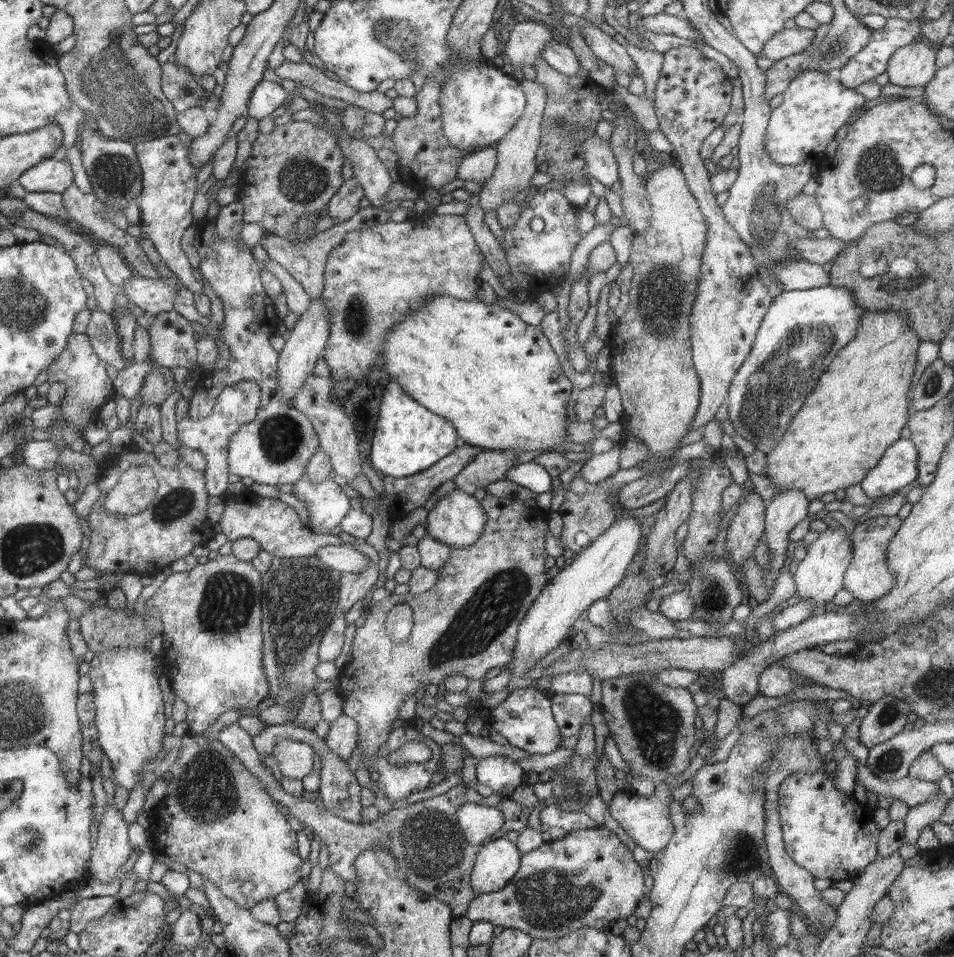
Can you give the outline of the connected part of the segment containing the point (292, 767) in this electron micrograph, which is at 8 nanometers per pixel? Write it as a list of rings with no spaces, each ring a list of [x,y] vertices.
[[[285,738],[277,742],[270,755],[278,761],[277,765],[284,778],[298,780],[310,774],[316,756],[314,749],[313,745],[305,741]]]

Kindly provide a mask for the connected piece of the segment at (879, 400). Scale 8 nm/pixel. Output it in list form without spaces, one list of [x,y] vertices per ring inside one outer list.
[[[865,309],[862,312],[862,320],[860,326],[858,326],[858,332],[854,336],[854,340],[850,341],[837,356],[837,359],[830,364],[830,367],[822,375],[822,384],[818,384],[818,388],[814,388],[814,396],[810,396],[810,404],[806,400],[805,406],[798,411],[794,420],[790,421],[790,428],[786,431],[785,437],[782,438],[773,450],[771,450],[767,456],[767,467],[764,476],[768,477],[776,486],[777,491],[785,491],[788,489],[800,489],[810,500],[818,498],[822,494],[827,492],[835,492],[839,488],[846,489],[850,485],[858,484],[868,474],[871,468],[877,466],[882,458],[882,452],[888,450],[890,446],[897,443],[900,438],[900,430],[906,426],[908,422],[908,390],[910,390],[910,384],[912,384],[912,376],[916,371],[916,351],[918,351],[919,343],[917,332],[914,332],[913,328],[910,328],[910,320],[906,318],[904,312],[894,312],[894,310],[886,310],[886,312],[870,312]]]

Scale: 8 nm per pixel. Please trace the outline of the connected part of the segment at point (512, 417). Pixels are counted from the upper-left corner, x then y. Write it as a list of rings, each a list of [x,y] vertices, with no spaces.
[[[447,295],[430,297],[422,307],[414,308],[410,315],[406,315],[400,323],[396,323],[390,333],[384,339],[384,351],[382,358],[378,360],[378,368],[386,369],[391,380],[402,385],[411,397],[425,405],[427,409],[437,413],[438,416],[445,417],[454,428],[458,430],[464,444],[484,448],[484,450],[517,450],[518,452],[554,452],[556,446],[564,444],[566,436],[566,424],[568,424],[568,400],[572,396],[574,384],[564,376],[558,356],[552,350],[552,346],[546,342],[546,336],[540,332],[540,326],[526,324],[516,314],[510,310],[504,310],[494,304],[484,304],[484,302],[456,300]]]

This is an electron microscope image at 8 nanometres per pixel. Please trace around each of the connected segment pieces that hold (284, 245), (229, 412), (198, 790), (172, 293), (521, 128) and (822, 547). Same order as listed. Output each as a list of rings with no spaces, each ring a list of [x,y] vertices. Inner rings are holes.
[[[371,204],[369,207],[361,208],[356,214],[352,215],[352,218],[337,223],[330,229],[316,233],[311,239],[303,243],[296,244],[288,241],[288,239],[286,240],[285,237],[266,232],[266,237],[265,239],[264,237],[262,238],[261,244],[269,256],[280,263],[282,268],[285,268],[298,281],[311,299],[316,299],[316,297],[322,295],[324,290],[325,264],[331,250],[341,244],[347,232],[365,227],[366,225],[370,226],[386,222],[390,218],[390,213],[390,211],[382,209],[381,206],[374,207]]]
[[[242,381],[234,386],[226,387],[224,391],[216,398],[217,403],[213,406],[213,411],[204,420],[192,420],[190,417],[183,418],[178,421],[178,441],[182,443],[182,447],[194,448],[200,450],[204,454],[206,460],[205,472],[206,480],[211,495],[221,496],[228,492],[228,439],[242,425],[250,421],[254,421],[257,417],[258,407],[261,404],[261,388],[254,381]]]
[[[189,733],[181,737],[180,753],[169,770],[173,778],[168,782],[166,797],[149,814],[153,850],[184,864],[190,871],[199,872],[204,879],[210,879],[240,909],[249,910],[290,890],[302,876],[300,864],[303,860],[298,856],[296,832],[286,822],[284,814],[278,812],[276,802],[266,793],[262,781],[258,781],[258,777],[254,777],[220,740],[207,741],[201,735]],[[244,882],[253,882],[252,892],[242,893],[240,886]]]
[[[136,275],[130,280],[125,280],[120,289],[124,290],[126,299],[133,306],[141,308],[147,317],[151,317],[160,312],[174,310],[173,304],[180,287],[182,285],[175,277],[157,281]]]
[[[526,78],[520,82],[521,88],[525,90],[528,102],[525,104],[525,112],[517,120],[516,126],[512,128],[508,135],[500,142],[495,144],[497,150],[497,165],[492,176],[479,187],[480,195],[478,205],[487,213],[490,210],[497,210],[501,204],[507,202],[516,202],[516,196],[522,190],[530,186],[530,178],[536,172],[537,151],[540,150],[541,144],[541,124],[545,105],[548,104],[546,89],[540,86],[536,81]]]
[[[835,523],[828,529],[819,533],[819,537],[807,546],[807,554],[803,561],[795,562],[793,566],[793,578],[797,586],[796,596],[798,599],[811,598],[819,614],[824,611],[825,602],[830,602],[837,592],[842,590],[845,584],[844,572],[853,560],[853,548],[849,541],[846,529]]]

